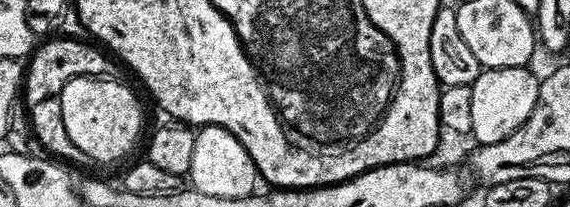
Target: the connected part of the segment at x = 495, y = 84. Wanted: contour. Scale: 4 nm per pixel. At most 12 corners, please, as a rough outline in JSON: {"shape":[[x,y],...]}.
{"shape":[[483,69],[470,86],[478,146],[512,136],[532,116],[539,75]]}

